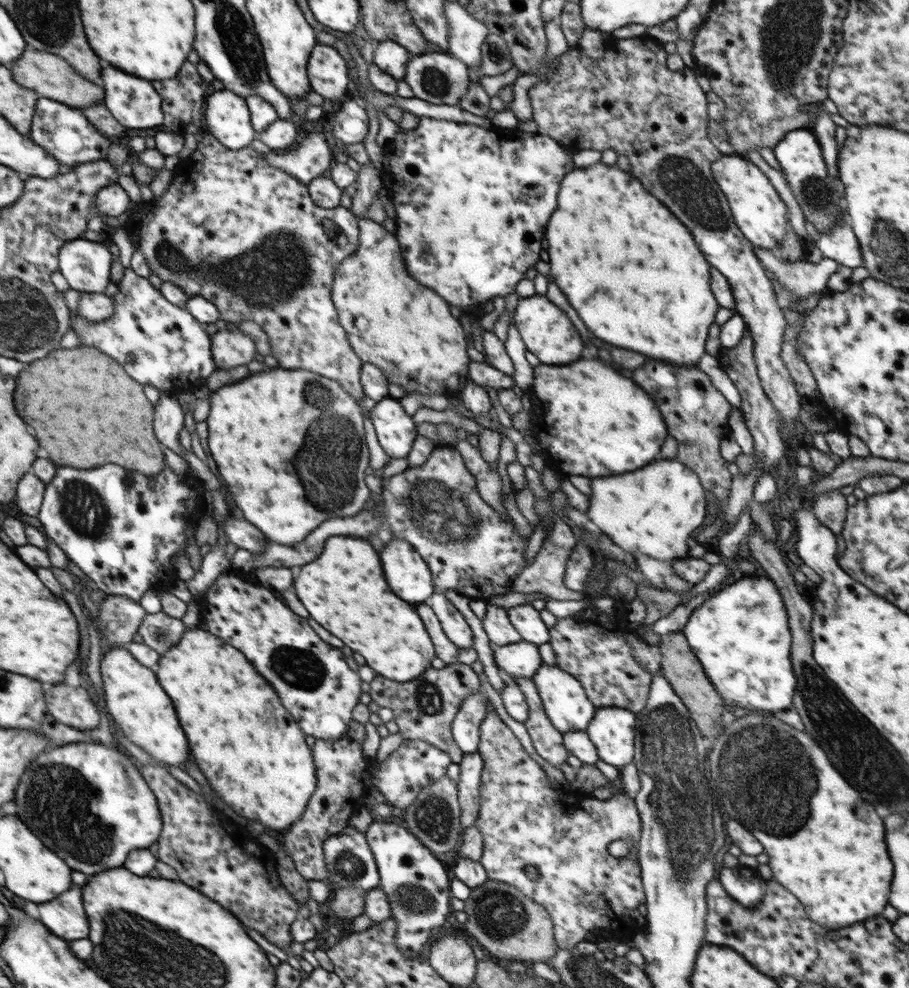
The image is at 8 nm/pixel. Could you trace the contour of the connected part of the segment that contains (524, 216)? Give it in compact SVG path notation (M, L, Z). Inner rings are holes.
M420 117L420 123L415 129L403 130L386 147L386 161L389 163L389 171L392 176L390 184L390 200L396 210L397 230L395 237L400 245L403 260L406 260L406 270L410 270L410 276L418 280L420 284L432 288L438 292L446 302L460 306L460 312L480 316L480 308L484 308L484 303L494 300L495 297L505 297L506 294L515 292L516 285L526 274L528 268L535 266L540 260L540 246L544 238L546 224L556 210L556 196L560 190L564 176L575 169L572 155L552 137L546 134L536 136L526 136L520 134L515 129L503 129L501 127L484 128L473 124L455 123L447 120L438 120Z

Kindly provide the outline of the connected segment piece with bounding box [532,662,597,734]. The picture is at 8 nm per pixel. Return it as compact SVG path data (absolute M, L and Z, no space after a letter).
M543 662L543 665L536 671L536 675L532 677L532 682L538 690L547 718L558 732L564 734L575 730L585 731L588 728L597 709L588 700L581 683L574 676L564 672L556 664L547 665Z

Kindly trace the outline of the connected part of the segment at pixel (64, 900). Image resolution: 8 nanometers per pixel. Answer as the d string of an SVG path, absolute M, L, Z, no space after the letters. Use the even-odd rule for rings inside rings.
M70 888L46 904L38 904L40 921L56 936L64 940L88 938L90 924L82 908L82 894L78 888Z

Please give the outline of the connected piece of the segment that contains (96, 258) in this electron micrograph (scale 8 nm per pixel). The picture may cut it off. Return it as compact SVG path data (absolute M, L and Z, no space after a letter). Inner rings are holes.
M75 239L61 246L60 273L79 293L104 293L110 284L112 254L104 242Z

